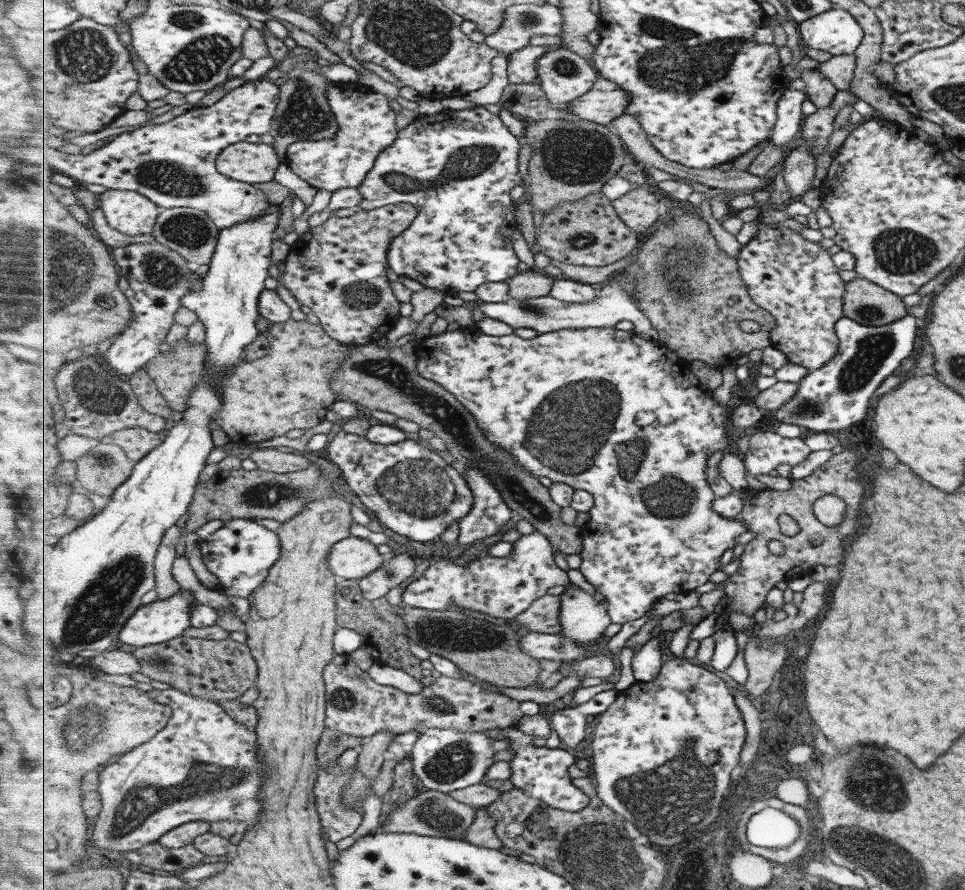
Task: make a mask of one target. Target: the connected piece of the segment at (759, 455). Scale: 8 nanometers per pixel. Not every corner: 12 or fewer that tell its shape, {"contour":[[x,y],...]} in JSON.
{"contour":[[752,433],[744,459],[754,475],[798,466],[811,453],[802,438]]}

